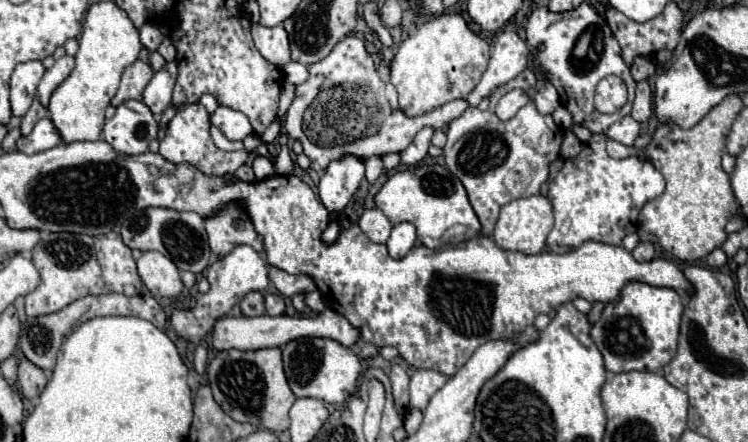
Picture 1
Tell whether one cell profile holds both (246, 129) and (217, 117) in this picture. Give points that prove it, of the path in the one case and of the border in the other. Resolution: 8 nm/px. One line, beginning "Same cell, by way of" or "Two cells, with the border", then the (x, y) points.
Same cell, by way of (243, 123)

